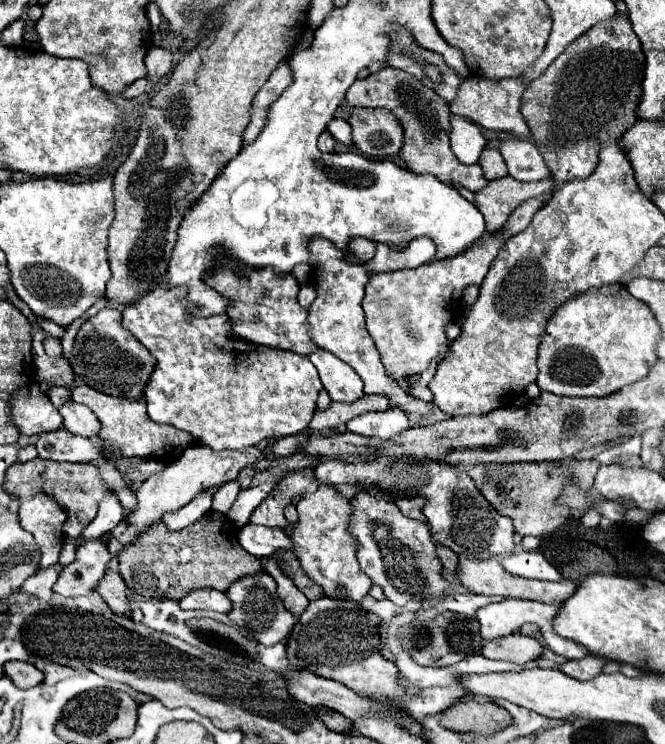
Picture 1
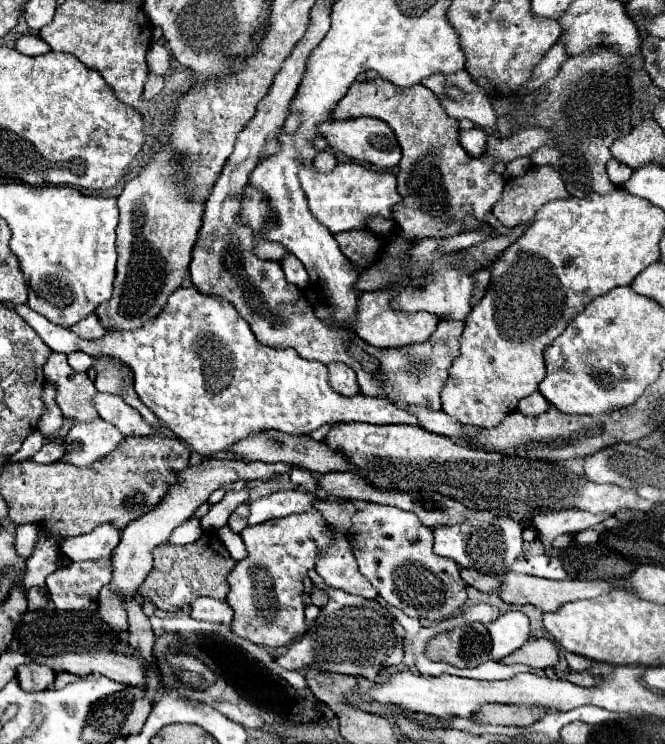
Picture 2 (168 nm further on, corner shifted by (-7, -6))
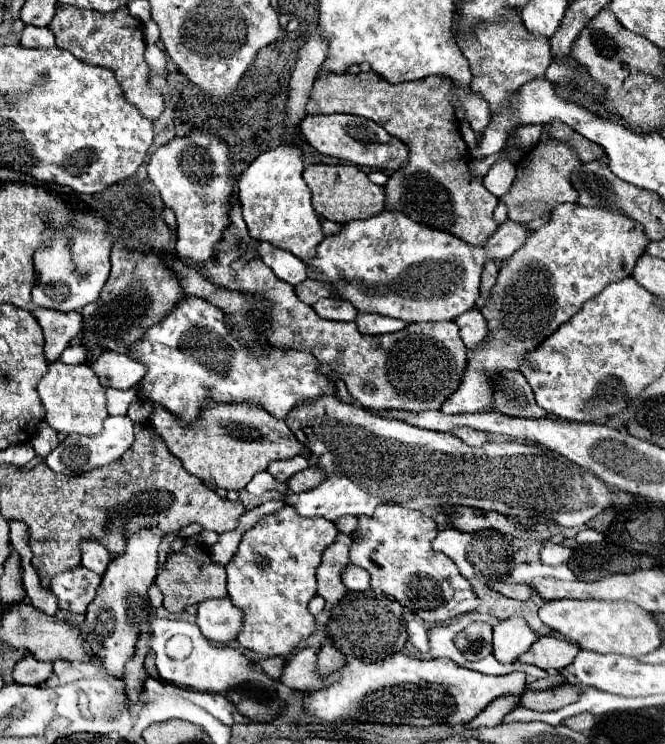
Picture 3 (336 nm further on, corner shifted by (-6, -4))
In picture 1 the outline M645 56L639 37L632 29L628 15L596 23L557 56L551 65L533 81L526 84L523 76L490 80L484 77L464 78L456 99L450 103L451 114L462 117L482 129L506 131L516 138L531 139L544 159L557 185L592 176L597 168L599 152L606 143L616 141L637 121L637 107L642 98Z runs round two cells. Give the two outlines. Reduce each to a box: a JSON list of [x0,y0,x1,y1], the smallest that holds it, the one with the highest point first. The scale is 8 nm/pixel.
[[520,15,645,185],[450,76,530,139]]

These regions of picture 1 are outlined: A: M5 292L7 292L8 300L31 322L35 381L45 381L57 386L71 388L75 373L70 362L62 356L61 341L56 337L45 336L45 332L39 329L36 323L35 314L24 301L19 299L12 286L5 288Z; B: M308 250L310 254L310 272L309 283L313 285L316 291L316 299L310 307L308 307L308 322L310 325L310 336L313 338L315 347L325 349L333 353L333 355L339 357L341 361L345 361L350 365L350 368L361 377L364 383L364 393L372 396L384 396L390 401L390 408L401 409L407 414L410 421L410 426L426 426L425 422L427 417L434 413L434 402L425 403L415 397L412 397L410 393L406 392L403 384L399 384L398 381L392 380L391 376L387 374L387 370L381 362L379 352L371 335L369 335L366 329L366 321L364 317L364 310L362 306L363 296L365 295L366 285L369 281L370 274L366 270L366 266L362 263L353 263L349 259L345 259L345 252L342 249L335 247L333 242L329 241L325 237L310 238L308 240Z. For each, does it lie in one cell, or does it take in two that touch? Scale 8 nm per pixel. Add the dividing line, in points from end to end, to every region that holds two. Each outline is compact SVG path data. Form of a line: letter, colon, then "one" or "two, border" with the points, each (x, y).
A: two, border (46, 336), (43, 339), (43, 349), (50, 355), (62, 357)
B: one

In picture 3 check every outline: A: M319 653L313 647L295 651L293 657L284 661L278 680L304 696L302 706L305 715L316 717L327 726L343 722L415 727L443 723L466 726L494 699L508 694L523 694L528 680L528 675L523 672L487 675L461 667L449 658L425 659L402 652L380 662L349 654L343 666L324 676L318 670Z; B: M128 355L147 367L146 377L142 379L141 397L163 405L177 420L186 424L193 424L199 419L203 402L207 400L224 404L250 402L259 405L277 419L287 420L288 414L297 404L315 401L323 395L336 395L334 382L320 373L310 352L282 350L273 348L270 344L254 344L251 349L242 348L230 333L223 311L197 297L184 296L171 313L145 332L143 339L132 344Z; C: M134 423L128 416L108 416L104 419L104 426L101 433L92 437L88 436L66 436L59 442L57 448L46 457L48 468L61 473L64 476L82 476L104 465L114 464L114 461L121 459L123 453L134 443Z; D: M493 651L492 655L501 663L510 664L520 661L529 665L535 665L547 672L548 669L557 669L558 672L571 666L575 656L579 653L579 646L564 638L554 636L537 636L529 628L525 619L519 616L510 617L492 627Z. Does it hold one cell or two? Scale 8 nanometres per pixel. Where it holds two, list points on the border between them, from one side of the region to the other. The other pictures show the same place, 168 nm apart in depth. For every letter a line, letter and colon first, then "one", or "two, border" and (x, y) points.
A: one
B: one
C: one
D: two, border (538, 636), (527, 649), (518, 660)

